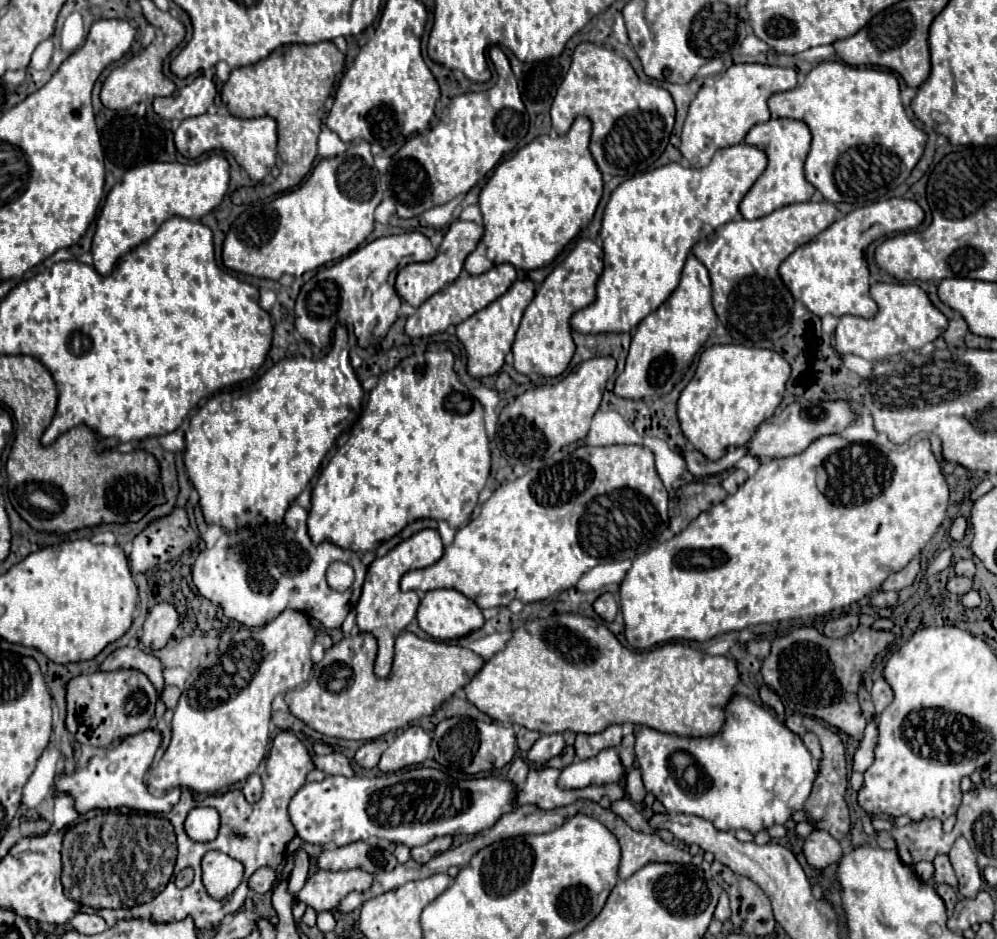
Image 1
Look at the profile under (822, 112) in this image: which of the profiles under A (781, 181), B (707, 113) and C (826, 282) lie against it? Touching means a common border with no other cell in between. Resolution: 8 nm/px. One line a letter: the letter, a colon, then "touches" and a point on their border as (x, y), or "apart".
A: touches (807, 153)
B: touches (778, 92)
C: touches (866, 204)

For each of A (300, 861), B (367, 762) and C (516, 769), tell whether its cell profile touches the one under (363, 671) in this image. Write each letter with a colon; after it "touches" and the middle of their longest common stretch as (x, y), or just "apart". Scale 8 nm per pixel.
A: apart
B: touches (374, 738)
C: apart

